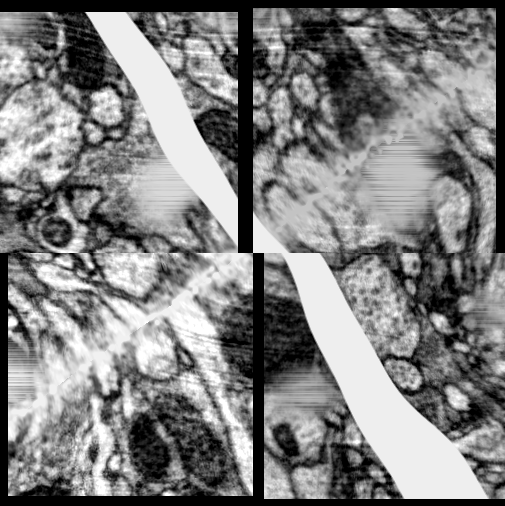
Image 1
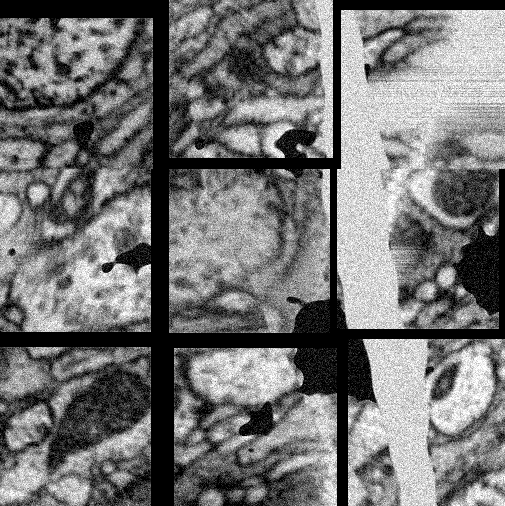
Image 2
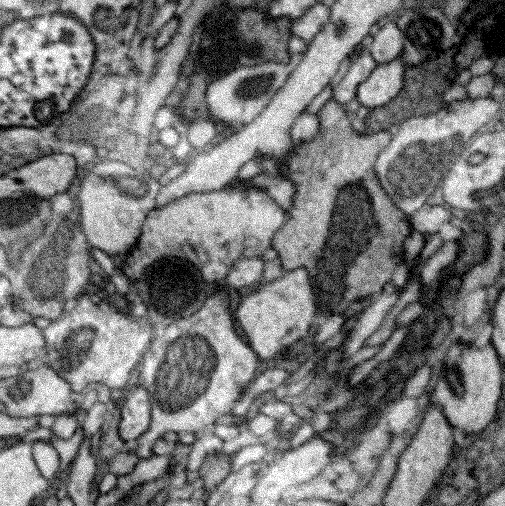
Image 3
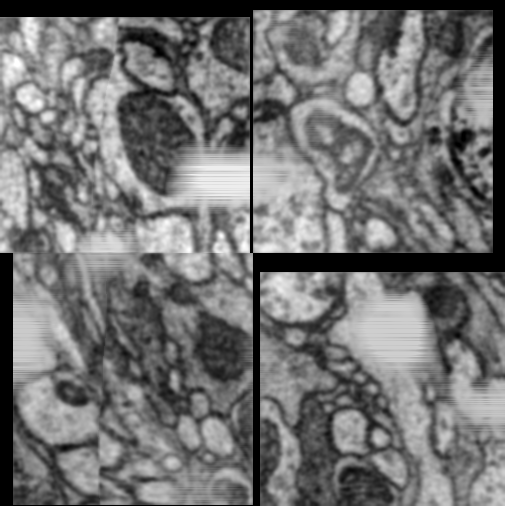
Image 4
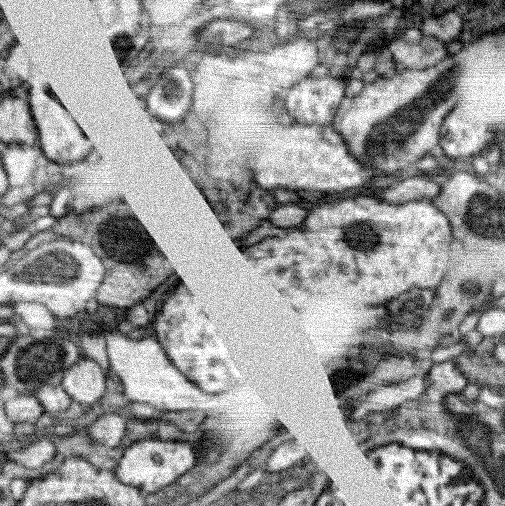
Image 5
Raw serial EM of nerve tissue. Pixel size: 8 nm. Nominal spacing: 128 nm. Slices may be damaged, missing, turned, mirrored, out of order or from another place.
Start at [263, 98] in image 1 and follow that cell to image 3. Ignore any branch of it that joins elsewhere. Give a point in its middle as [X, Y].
[412, 163]

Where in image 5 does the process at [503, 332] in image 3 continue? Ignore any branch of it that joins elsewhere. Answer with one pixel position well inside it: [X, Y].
[14, 121]

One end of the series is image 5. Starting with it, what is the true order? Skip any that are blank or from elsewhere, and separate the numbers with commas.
5, 2, 4, 3, 1

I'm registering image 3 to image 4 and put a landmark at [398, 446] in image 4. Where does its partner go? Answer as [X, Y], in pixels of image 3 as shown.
[371, 42]

